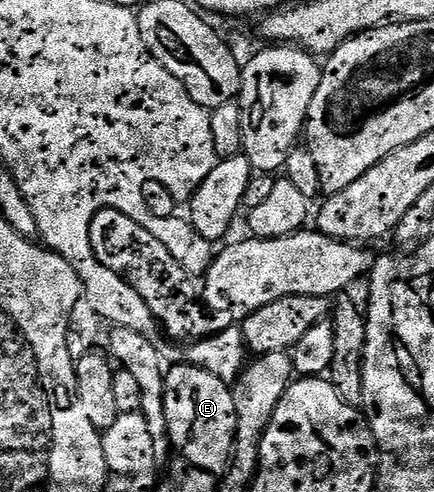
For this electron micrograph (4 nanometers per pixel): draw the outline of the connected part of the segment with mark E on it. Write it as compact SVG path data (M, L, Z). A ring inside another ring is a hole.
M177 363L167 369L164 377L164 401L166 402L168 439L171 447L175 451L177 448L188 459L185 461L193 468L201 468L203 472L213 474L227 472L236 447L236 407L230 384L196 365Z

